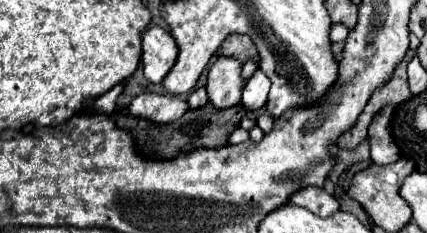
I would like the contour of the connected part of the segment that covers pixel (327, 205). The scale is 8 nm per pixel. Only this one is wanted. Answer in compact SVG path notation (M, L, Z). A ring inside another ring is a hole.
M302 187L290 197L290 201L320 217L328 217L340 207L338 201L330 193L326 193L326 189L320 187Z

